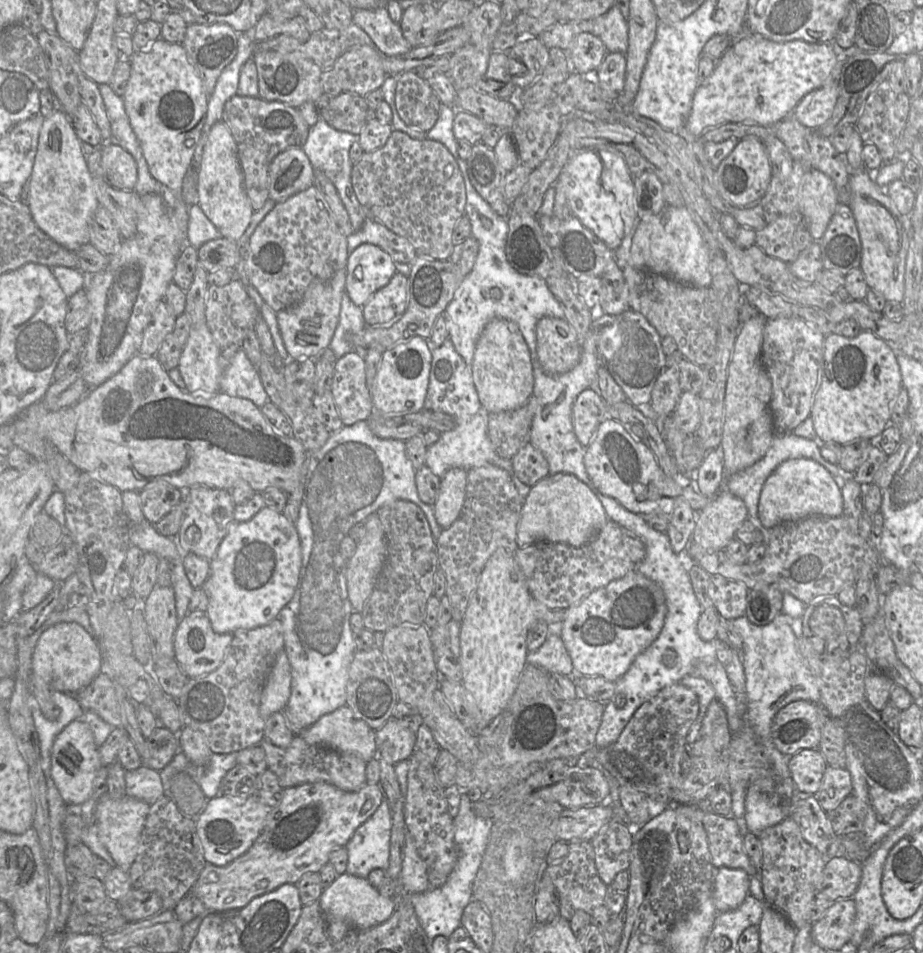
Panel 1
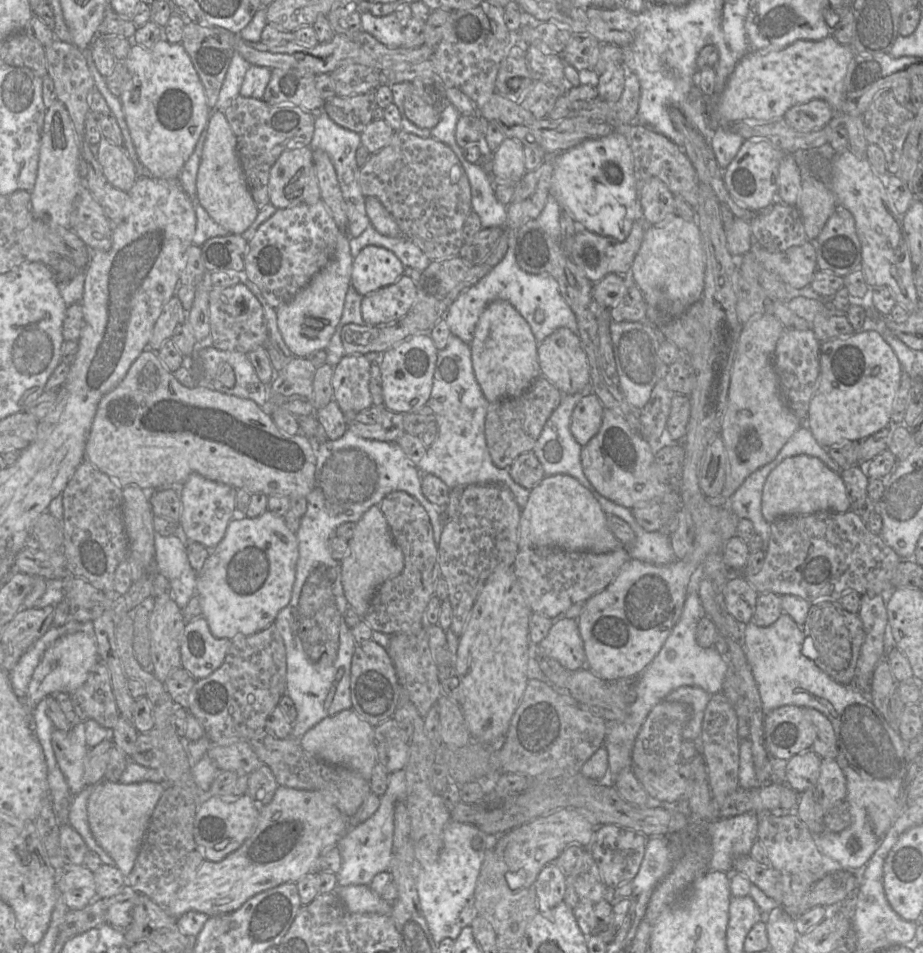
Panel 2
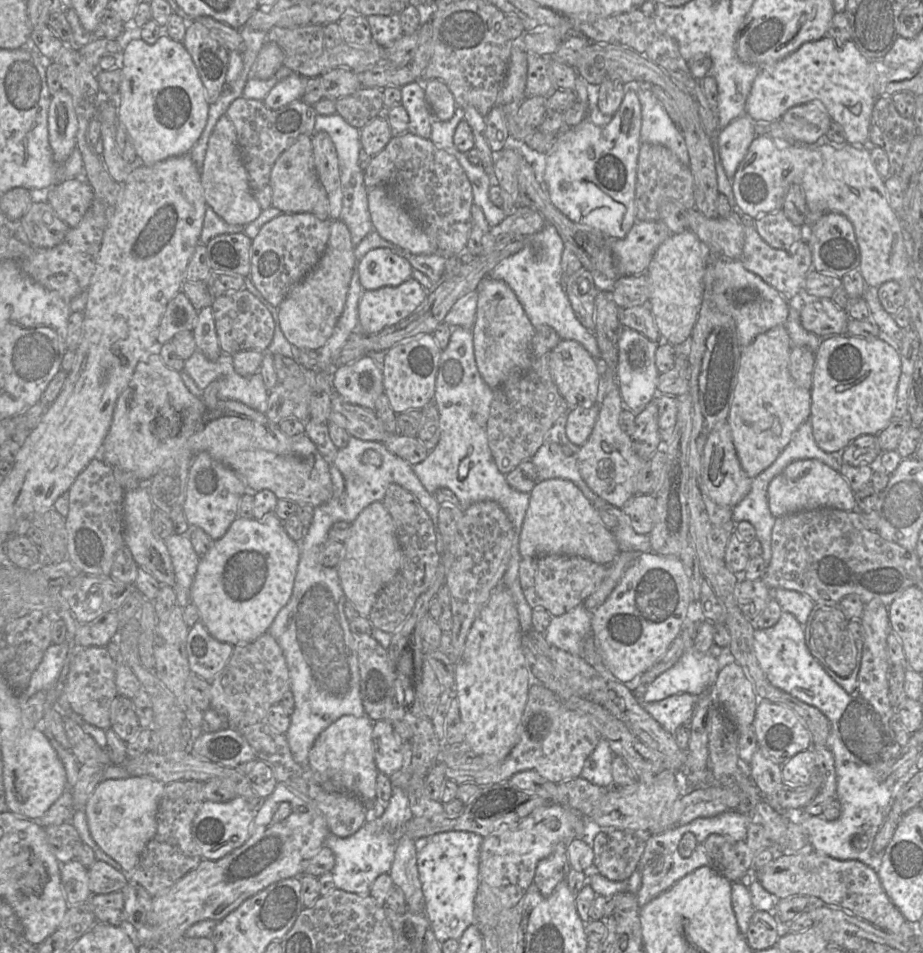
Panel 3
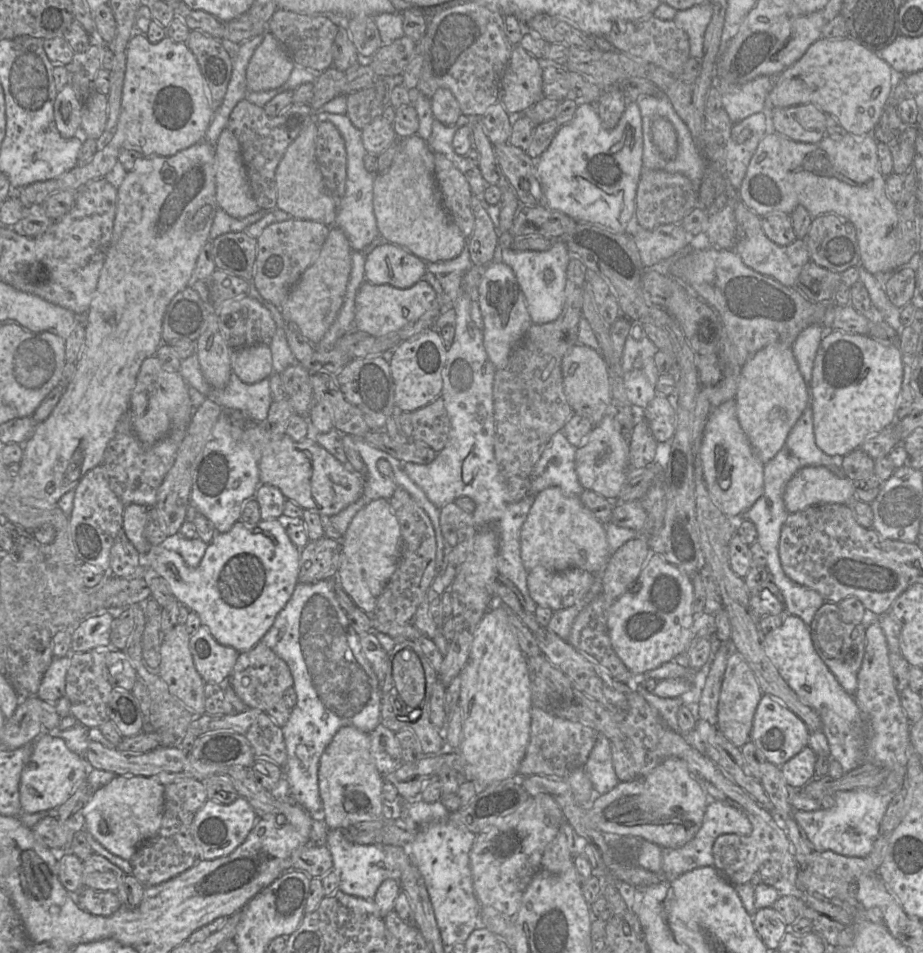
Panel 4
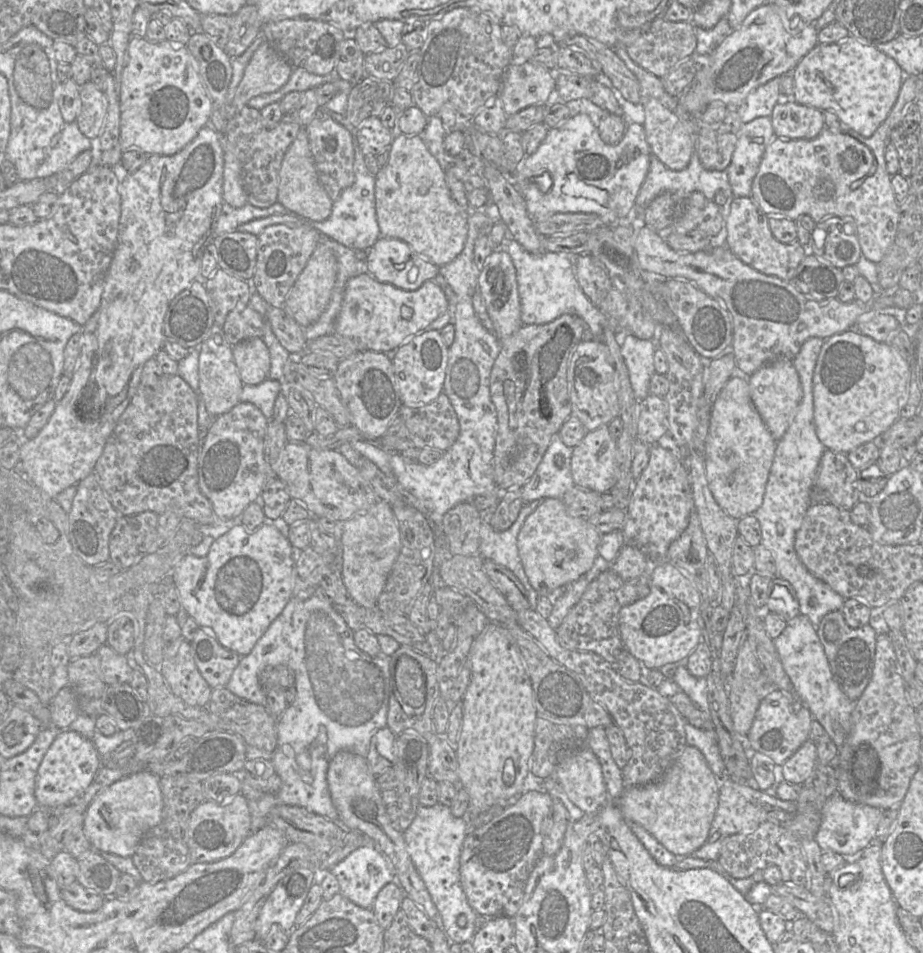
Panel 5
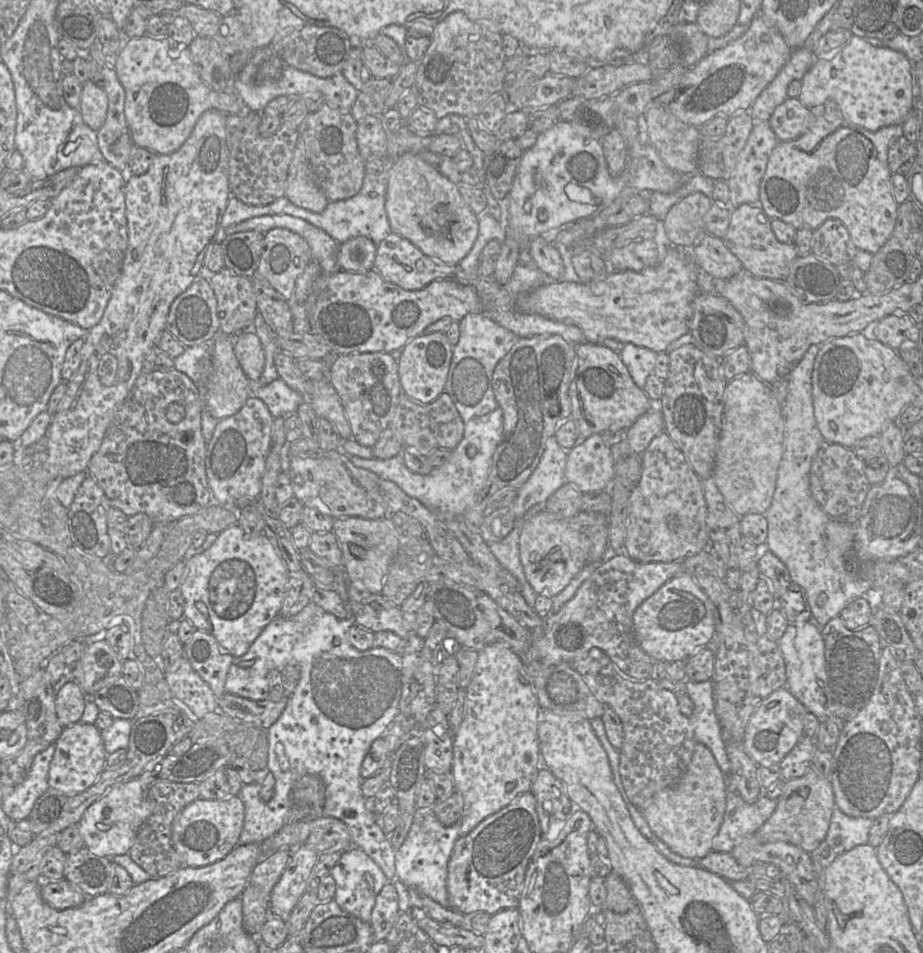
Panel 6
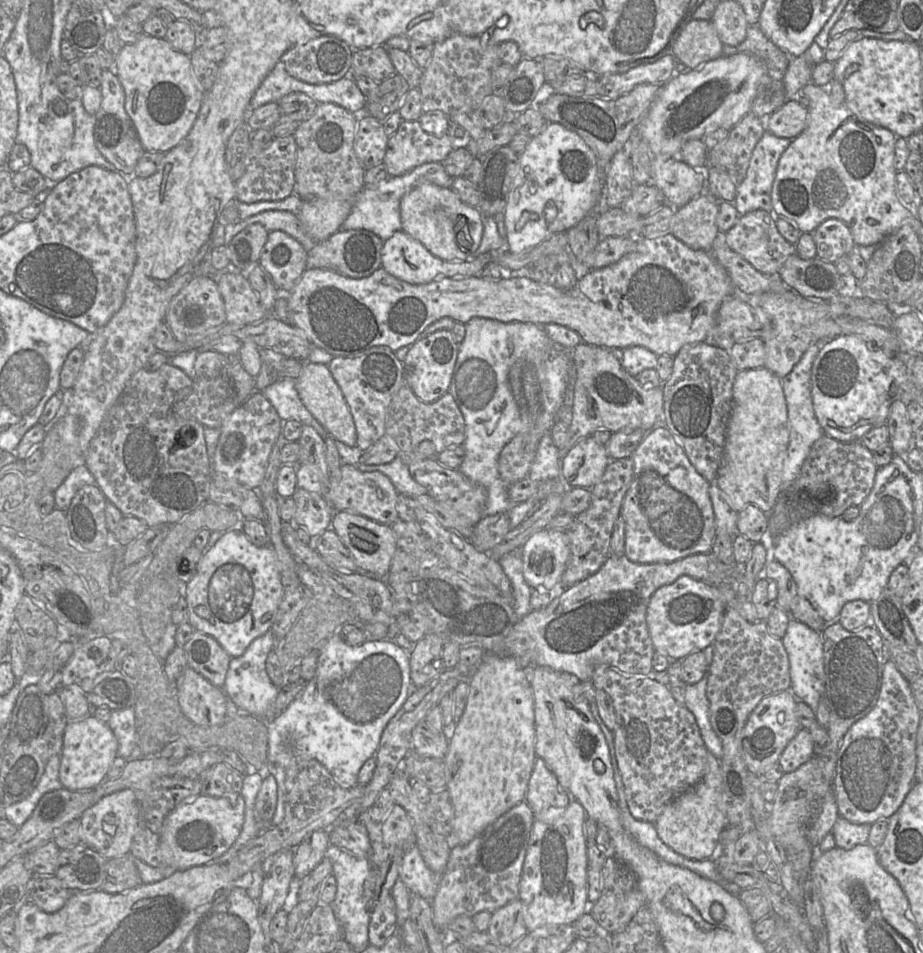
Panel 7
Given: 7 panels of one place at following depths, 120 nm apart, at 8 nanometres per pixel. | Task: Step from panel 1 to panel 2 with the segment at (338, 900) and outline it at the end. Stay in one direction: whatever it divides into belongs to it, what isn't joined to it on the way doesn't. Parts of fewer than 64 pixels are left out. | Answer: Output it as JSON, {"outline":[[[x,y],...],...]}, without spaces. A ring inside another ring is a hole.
{"outline":[[[368,885],[338,886],[334,891],[353,913],[390,915],[392,905],[376,895]]]}

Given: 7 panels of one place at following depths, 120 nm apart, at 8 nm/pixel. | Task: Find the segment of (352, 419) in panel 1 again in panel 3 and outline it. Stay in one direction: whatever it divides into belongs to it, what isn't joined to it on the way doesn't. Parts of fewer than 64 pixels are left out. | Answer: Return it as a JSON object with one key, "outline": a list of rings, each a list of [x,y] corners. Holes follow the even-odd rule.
{"outline":[[[364,355],[350,364],[334,368],[331,380],[334,391],[345,401],[369,410],[375,410],[375,402],[384,392],[382,369],[370,355]]]}

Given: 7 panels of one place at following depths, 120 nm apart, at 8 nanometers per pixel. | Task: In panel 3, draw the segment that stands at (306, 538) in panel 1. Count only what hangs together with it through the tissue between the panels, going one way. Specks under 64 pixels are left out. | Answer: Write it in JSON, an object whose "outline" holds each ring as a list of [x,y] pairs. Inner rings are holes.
{"outline":[[[350,436],[346,447],[338,449],[334,460],[329,463],[333,484],[331,499],[314,507],[313,520],[306,528],[300,545],[293,591],[287,604],[278,612],[268,633],[277,641],[283,651],[289,671],[290,690],[294,697],[294,711],[290,715],[290,725],[285,733],[293,759],[300,765],[308,765],[308,756],[319,734],[342,716],[365,716],[360,696],[360,675],[358,668],[358,639],[350,630],[350,622],[344,613],[346,597],[340,585],[336,567],[325,567],[320,563],[320,550],[328,539],[328,532],[336,522],[352,524],[358,515],[370,504],[382,501],[390,484],[398,484],[411,492],[429,514],[436,535],[436,549],[440,555],[444,552],[443,538],[438,526],[440,504],[429,493],[416,476],[413,465],[391,453],[382,442],[363,441]],[[367,450],[374,450],[381,456],[381,465],[364,464],[362,456]]]}

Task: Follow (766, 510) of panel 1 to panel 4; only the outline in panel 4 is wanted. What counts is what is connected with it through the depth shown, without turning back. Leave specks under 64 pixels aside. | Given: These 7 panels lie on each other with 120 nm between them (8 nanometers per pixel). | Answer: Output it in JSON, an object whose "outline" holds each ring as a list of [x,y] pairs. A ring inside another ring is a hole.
{"outline":[[[824,466],[800,469],[787,483],[783,495],[788,513],[796,513],[820,504],[846,504],[859,501],[854,483],[842,472]]]}

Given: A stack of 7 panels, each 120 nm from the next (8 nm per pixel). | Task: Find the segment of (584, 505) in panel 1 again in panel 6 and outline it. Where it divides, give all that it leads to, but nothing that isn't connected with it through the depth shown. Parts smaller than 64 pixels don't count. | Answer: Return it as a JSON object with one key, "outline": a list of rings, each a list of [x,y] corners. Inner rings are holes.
{"outline":[[[541,511],[528,519],[520,533],[520,560],[526,579],[538,595],[554,597],[579,574],[589,562],[591,539],[572,529],[566,518]]]}

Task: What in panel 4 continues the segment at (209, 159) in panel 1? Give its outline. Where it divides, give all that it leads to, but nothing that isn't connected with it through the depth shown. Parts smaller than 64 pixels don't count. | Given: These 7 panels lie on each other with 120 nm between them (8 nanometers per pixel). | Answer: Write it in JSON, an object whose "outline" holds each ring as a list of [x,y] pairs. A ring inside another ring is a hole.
{"outline":[[[226,127],[214,147],[216,202],[229,216],[243,219],[260,207],[249,184],[237,138]]]}

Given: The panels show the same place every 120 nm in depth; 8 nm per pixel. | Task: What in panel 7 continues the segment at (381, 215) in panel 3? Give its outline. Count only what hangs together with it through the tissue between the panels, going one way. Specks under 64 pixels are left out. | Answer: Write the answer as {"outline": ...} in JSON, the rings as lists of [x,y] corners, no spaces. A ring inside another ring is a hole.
{"outline":[[[432,183],[421,184],[406,193],[400,201],[401,230],[421,242],[435,257],[447,262],[468,261],[478,249],[483,235],[483,215],[476,207],[463,203],[452,188]]]}

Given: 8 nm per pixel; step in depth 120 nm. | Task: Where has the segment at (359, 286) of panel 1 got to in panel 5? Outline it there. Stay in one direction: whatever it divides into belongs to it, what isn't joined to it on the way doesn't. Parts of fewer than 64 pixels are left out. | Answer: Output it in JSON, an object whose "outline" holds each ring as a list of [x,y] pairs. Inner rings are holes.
{"outline":[[[379,237],[375,244],[365,253],[365,269],[375,279],[406,291],[419,289],[426,281],[434,280],[439,274],[439,267],[418,255],[406,242]]]}

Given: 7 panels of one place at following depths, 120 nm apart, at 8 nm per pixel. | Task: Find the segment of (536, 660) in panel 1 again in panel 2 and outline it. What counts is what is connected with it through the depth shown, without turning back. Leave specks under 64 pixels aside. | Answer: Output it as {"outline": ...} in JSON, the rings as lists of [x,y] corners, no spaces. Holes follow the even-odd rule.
{"outline":[[[563,617],[557,620],[553,623],[548,635],[537,645],[538,654],[545,654],[546,656],[557,660],[564,668],[569,671],[574,671],[579,668],[590,669],[576,619]]]}

